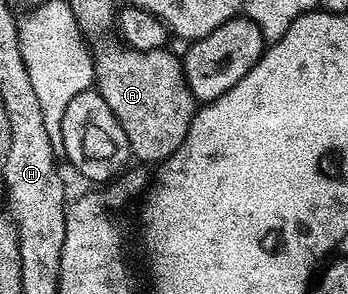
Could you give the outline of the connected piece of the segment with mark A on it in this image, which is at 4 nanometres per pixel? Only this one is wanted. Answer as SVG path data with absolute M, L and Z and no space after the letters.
M100 42L94 49L95 89L126 132L135 161L165 162L186 140L192 116L198 109L184 79L181 59L170 51L134 50L112 42Z

